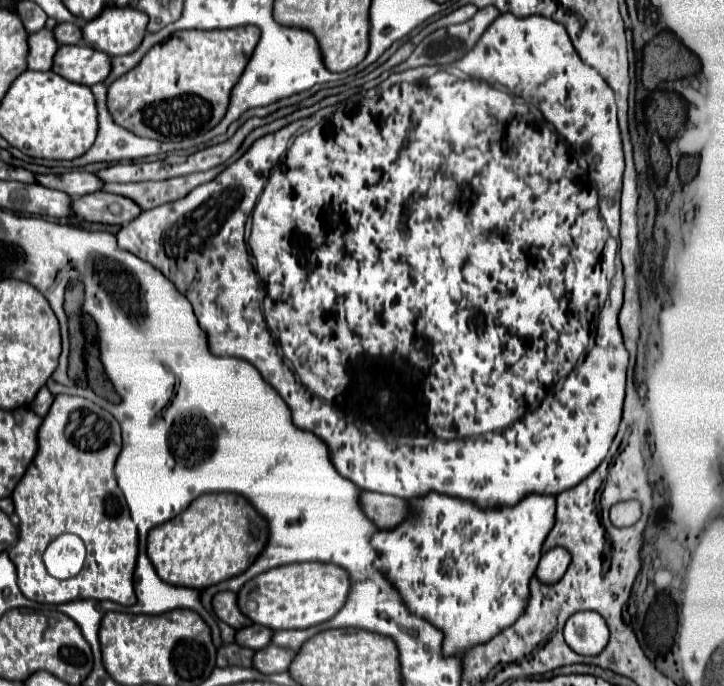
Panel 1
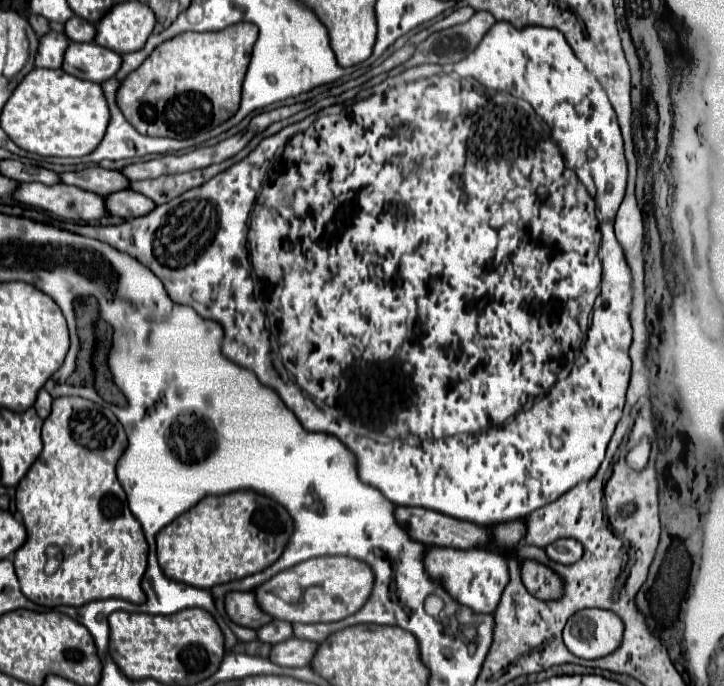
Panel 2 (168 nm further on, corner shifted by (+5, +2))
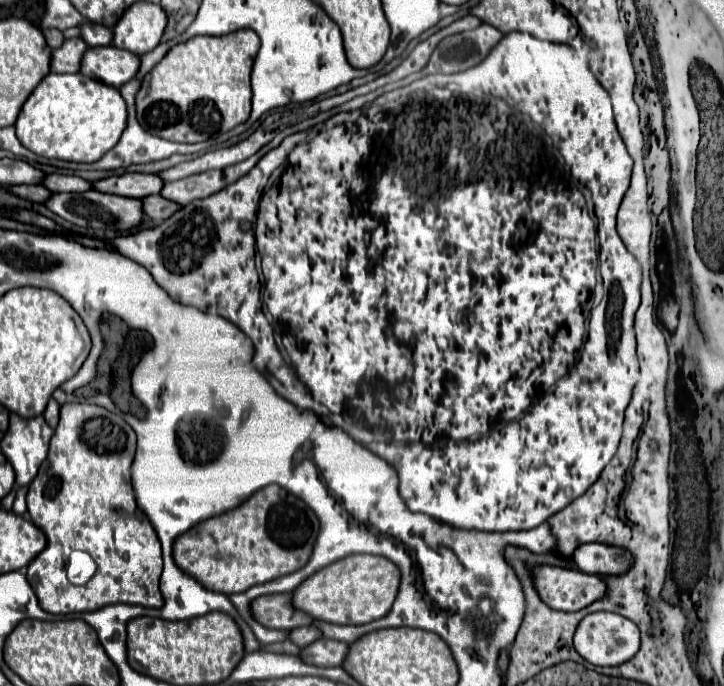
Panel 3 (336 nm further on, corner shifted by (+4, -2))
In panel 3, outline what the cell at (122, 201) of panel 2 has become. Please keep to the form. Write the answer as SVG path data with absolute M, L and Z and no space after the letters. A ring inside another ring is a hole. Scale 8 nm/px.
M148 196L142 200L144 202L144 212L146 216L150 216L152 220L156 222L162 222L166 218L170 218L176 210L180 210L182 206L172 202L172 200L166 200L164 196Z

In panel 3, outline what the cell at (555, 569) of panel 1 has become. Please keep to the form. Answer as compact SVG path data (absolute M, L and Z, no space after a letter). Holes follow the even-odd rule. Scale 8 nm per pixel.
M582 544L574 552L572 560L582 572L600 576L626 574L634 564L634 556L628 550L608 544Z

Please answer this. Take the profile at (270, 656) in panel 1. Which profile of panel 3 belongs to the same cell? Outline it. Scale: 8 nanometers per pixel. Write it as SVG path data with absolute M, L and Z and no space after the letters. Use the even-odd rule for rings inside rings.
M320 638L312 646L306 646L302 650L302 658L304 662L314 664L314 666L342 666L342 662L346 660L348 648L350 644L346 642Z

